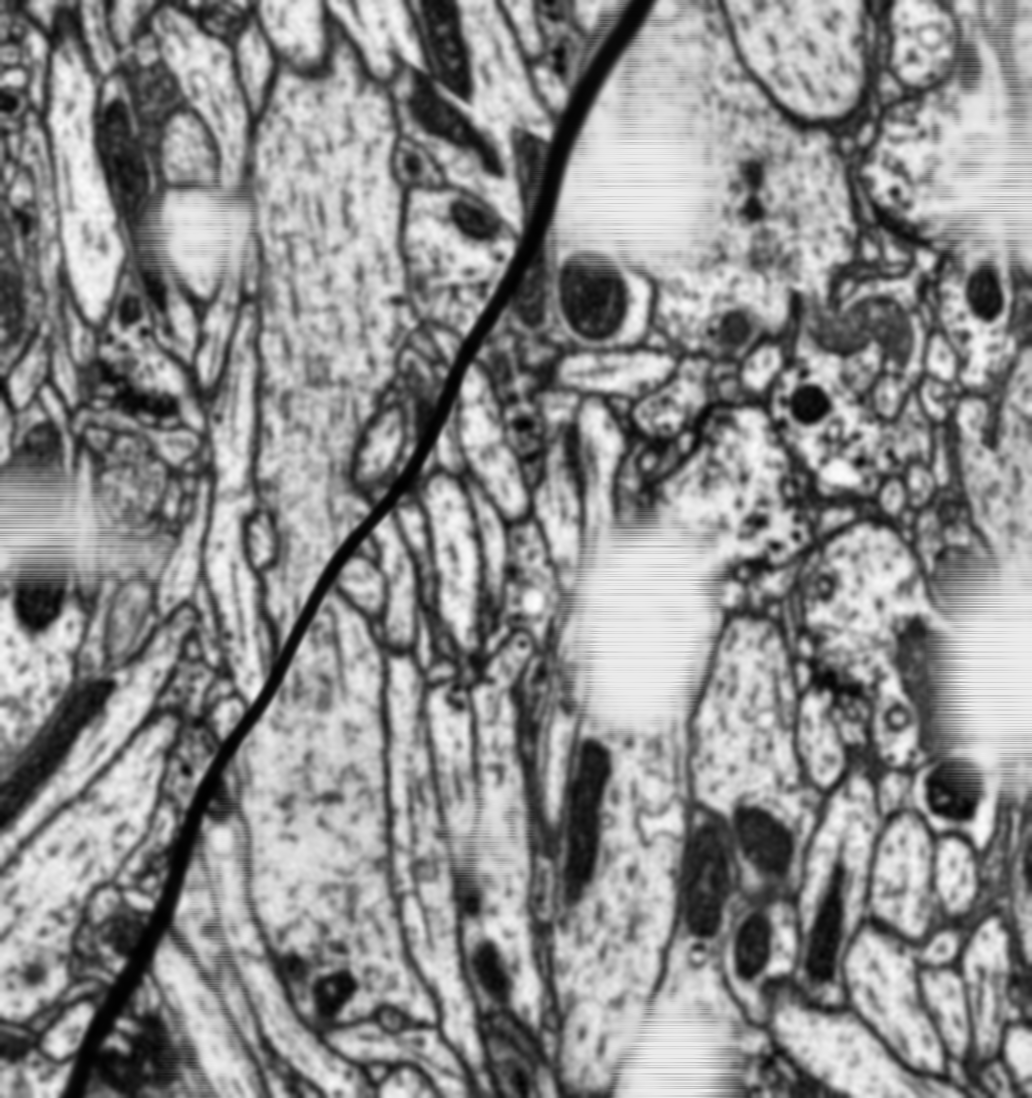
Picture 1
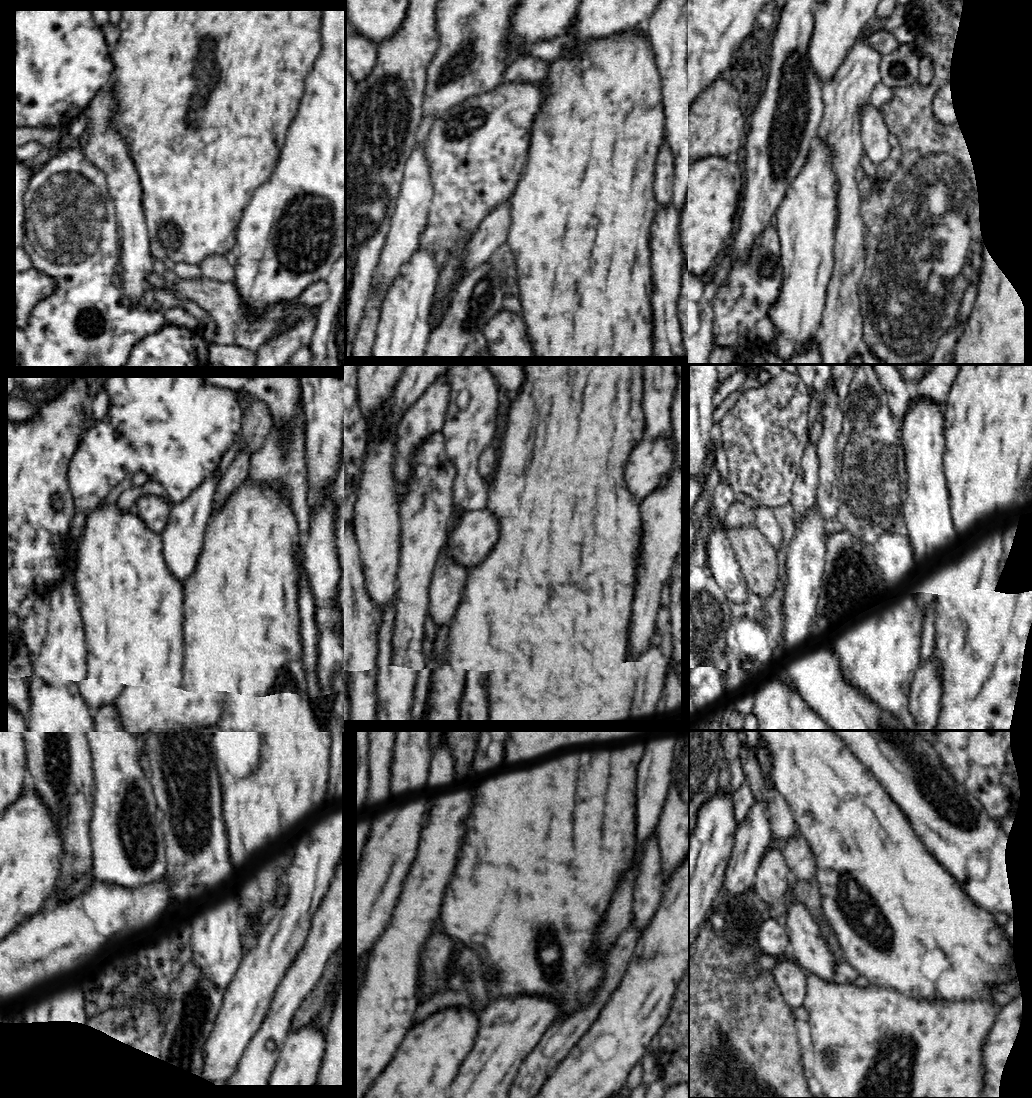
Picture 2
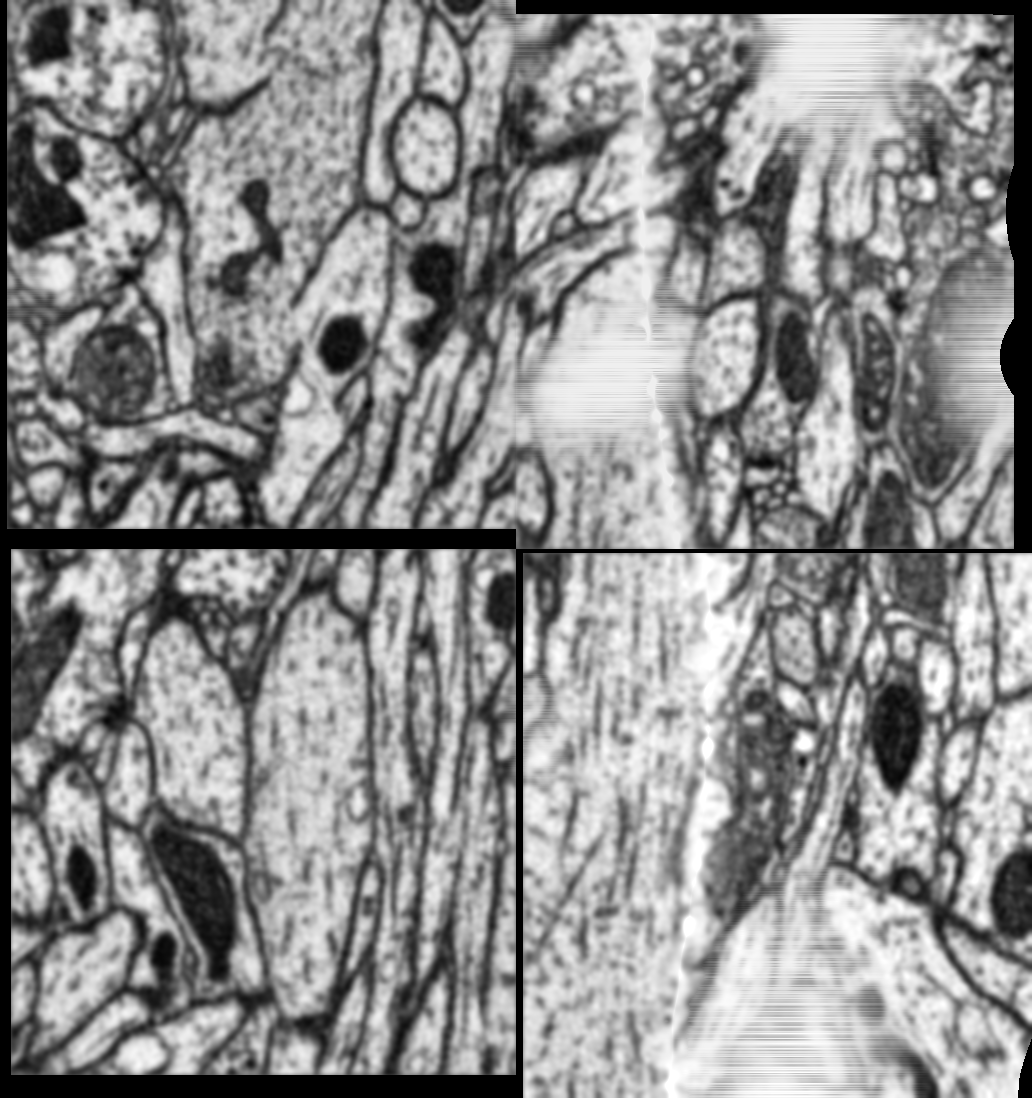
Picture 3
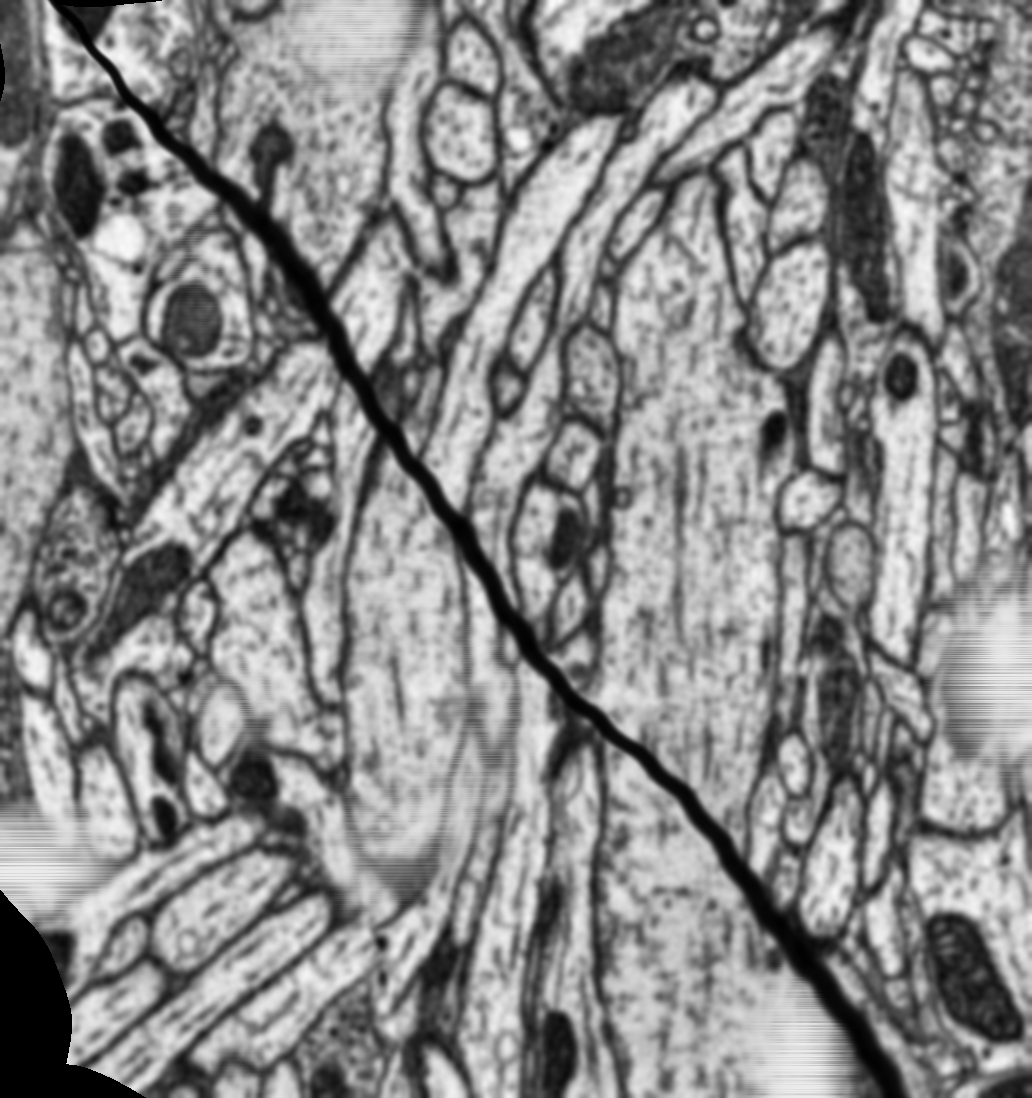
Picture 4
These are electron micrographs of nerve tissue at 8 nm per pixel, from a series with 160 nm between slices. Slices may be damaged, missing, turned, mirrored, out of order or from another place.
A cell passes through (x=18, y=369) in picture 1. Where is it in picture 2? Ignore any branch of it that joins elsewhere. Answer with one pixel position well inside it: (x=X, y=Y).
(x=899, y=396)

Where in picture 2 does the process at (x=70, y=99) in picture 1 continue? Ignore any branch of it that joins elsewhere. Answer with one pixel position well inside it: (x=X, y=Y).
(x=806, y=220)

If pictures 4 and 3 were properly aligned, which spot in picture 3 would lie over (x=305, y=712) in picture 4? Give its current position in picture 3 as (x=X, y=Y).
(x=218, y=758)

